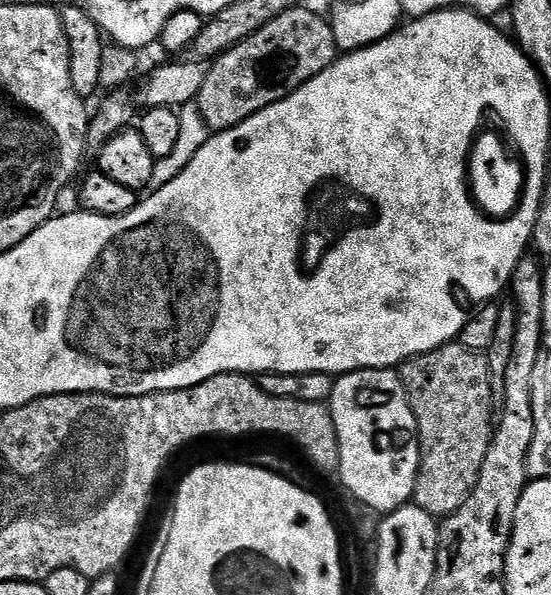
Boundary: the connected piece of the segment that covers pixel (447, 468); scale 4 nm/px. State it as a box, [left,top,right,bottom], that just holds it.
[397,341,493,517]

